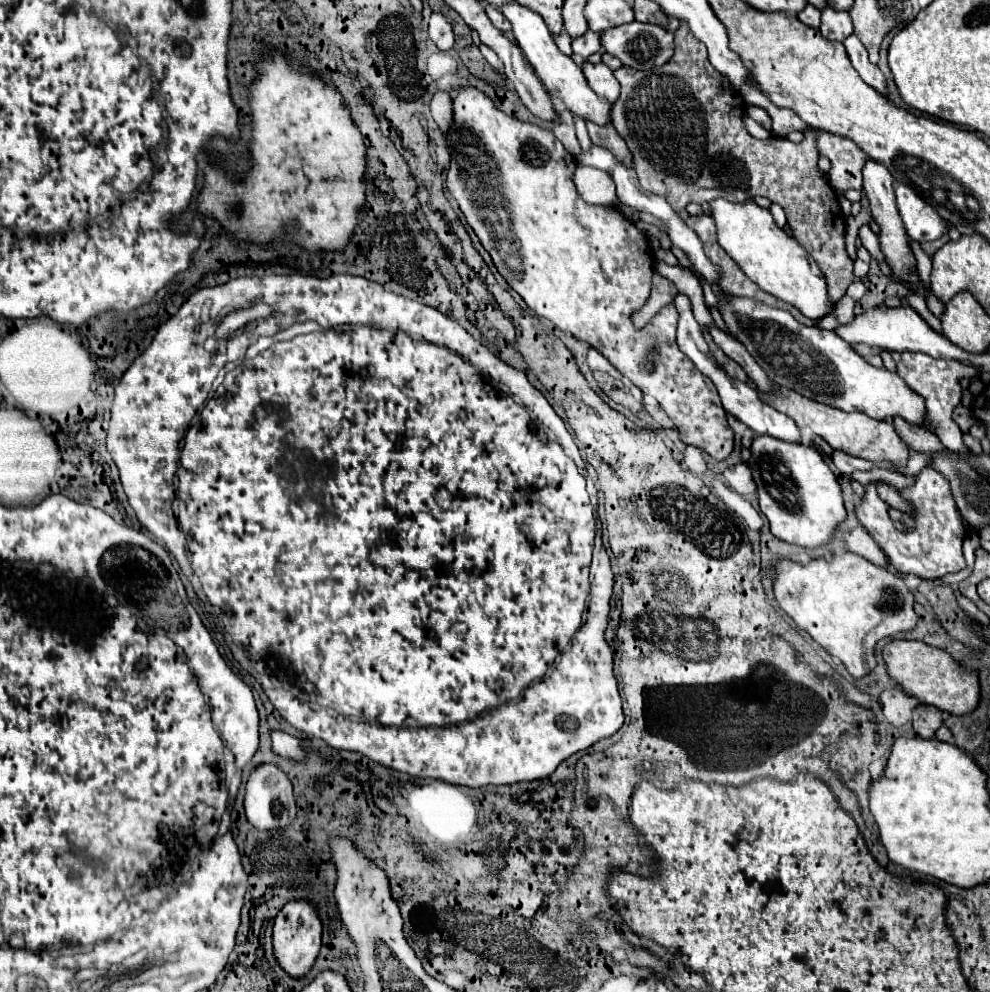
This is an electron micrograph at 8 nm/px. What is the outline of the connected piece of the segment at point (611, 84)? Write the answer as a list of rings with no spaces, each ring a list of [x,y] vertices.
[[[586,61],[582,69],[584,69],[584,77],[586,77],[588,85],[592,87],[592,91],[598,97],[606,99],[608,103],[614,103],[618,99],[618,95],[620,95],[620,83],[616,81],[616,77],[612,75],[612,71],[604,63],[592,65],[592,63]]]

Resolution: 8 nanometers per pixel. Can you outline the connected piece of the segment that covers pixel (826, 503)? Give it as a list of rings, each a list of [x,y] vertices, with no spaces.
[[[758,435],[752,441],[746,465],[750,467],[758,487],[760,511],[768,517],[770,531],[778,539],[810,549],[830,541],[834,527],[844,521],[846,509],[834,473],[814,447]]]

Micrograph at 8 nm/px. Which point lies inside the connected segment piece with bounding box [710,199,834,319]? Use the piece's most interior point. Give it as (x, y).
(775, 262)

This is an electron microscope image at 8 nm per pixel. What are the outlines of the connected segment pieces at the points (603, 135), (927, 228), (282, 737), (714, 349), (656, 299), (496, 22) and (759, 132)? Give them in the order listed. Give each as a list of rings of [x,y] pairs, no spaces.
[[[588,121],[588,133],[596,145],[612,149],[618,157],[622,157],[628,165],[632,165],[632,155],[628,153],[626,143],[616,135],[616,129],[612,125],[596,125],[596,123]]]
[[[894,183],[894,193],[904,229],[914,241],[934,241],[946,233],[942,217],[938,217],[938,213],[910,187],[904,183]]]
[[[272,731],[272,751],[294,763],[306,761],[306,749],[302,745],[302,739],[288,735],[284,731]]]
[[[703,327],[703,333],[704,333],[704,338],[706,339],[706,342],[708,343],[710,347],[710,351],[714,357],[716,357],[716,360],[718,361],[719,364],[721,364],[730,375],[730,377],[734,377],[735,379],[738,379],[739,381],[742,381],[744,383],[749,381],[749,377],[738,365],[735,361],[733,361],[731,358],[729,358],[712,340],[712,337],[709,333],[709,330],[707,327]]]
[[[656,273],[654,279],[652,279],[652,295],[650,295],[650,299],[646,301],[646,305],[640,311],[636,311],[632,315],[634,327],[638,327],[638,329],[646,327],[646,323],[658,313],[658,309],[662,309],[668,303],[672,303],[672,299],[676,297],[676,293],[678,293],[676,287],[668,279],[664,279],[664,277],[660,277]]]
[[[488,5],[488,7],[486,7],[486,15],[490,17],[490,21],[492,21],[492,25],[494,25],[496,29],[500,29],[500,31],[504,31],[504,33],[510,31],[510,21],[508,21],[496,7]]]
[[[742,117],[742,123],[744,123],[744,127],[746,127],[746,131],[752,135],[752,137],[756,137],[756,139],[768,139],[770,137],[770,131],[766,131],[762,125],[758,125],[754,119],[750,119],[750,117]]]

